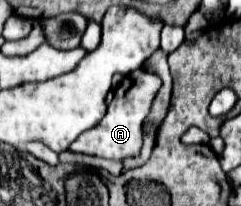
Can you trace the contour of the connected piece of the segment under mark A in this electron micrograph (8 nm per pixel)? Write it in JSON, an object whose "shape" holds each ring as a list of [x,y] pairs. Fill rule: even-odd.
{"shape":[[[143,68],[129,72],[123,78],[123,82],[117,86],[115,96],[113,96],[103,120],[99,124],[95,124],[93,128],[89,128],[87,132],[83,132],[71,144],[71,150],[83,152],[83,154],[95,154],[95,156],[103,156],[103,158],[113,158],[113,160],[125,160],[127,156],[139,154],[141,136],[143,136],[141,126],[143,126],[143,120],[147,118],[147,114],[151,110],[151,102],[153,102],[159,88],[161,88],[159,76],[155,76]]]}

